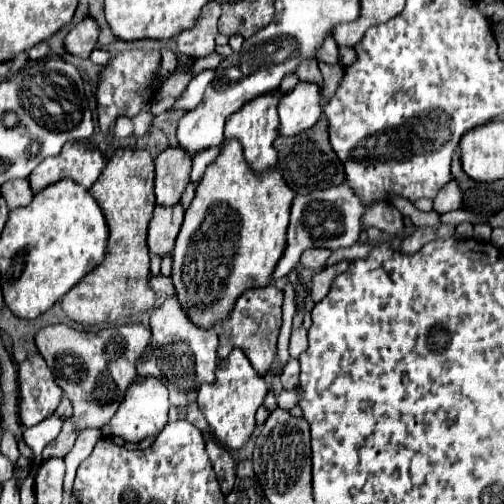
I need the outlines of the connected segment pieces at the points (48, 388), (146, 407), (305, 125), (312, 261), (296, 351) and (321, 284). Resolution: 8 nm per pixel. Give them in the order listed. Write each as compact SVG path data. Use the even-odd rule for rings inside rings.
M39 353L29 355L19 365L17 383L19 383L19 419L25 427L33 427L55 413L63 391Z
M137 375L135 381L129 385L117 415L101 431L103 435L121 435L125 441L139 443L147 437L161 433L161 429L167 425L167 411L169 411L169 401L167 401L167 387L163 385L163 381L155 377Z
M299 81L279 101L279 133L297 135L313 127L321 117L321 91L315 83Z
M307 249L303 255L301 255L301 265L303 267L309 267L309 269L323 269L327 265L327 259L329 259L331 251L329 249Z
M297 327L291 333L291 343L289 343L289 353L293 359L297 359L303 351L307 351L307 329Z
M341 261L334 265L329 265L329 267L325 267L325 269L319 271L319 273L315 273L315 275L313 275L313 285L311 285L311 299L313 299L315 303L319 303L319 301L329 293L333 279L335 279L339 273L347 271L349 265L350 262Z

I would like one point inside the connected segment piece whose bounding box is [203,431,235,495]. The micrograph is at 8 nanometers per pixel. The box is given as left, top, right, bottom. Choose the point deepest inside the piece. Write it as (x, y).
(221, 459)

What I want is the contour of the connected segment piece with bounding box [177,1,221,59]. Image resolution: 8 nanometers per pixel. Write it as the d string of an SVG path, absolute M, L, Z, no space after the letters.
M209 1L201 9L201 17L197 19L193 31L183 31L177 35L177 49L185 57L205 57L215 51L215 35L217 35L217 21L219 21L221 9L217 3Z

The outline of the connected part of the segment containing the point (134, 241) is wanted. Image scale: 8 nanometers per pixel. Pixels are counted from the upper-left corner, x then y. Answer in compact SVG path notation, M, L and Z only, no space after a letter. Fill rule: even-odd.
M117 149L107 161L101 177L89 189L89 193L99 203L107 225L109 243L105 259L89 275L85 275L69 293L61 299L63 311L81 325L95 325L105 321L129 319L143 311L153 309L155 295L149 287L149 247L145 243L145 231L155 209L153 193L155 167L153 157L147 149Z

